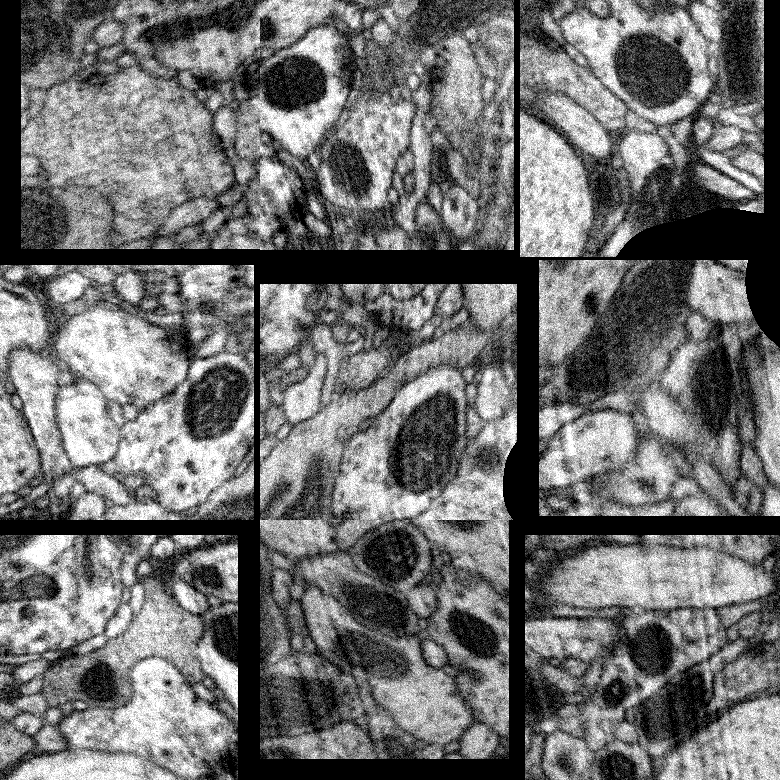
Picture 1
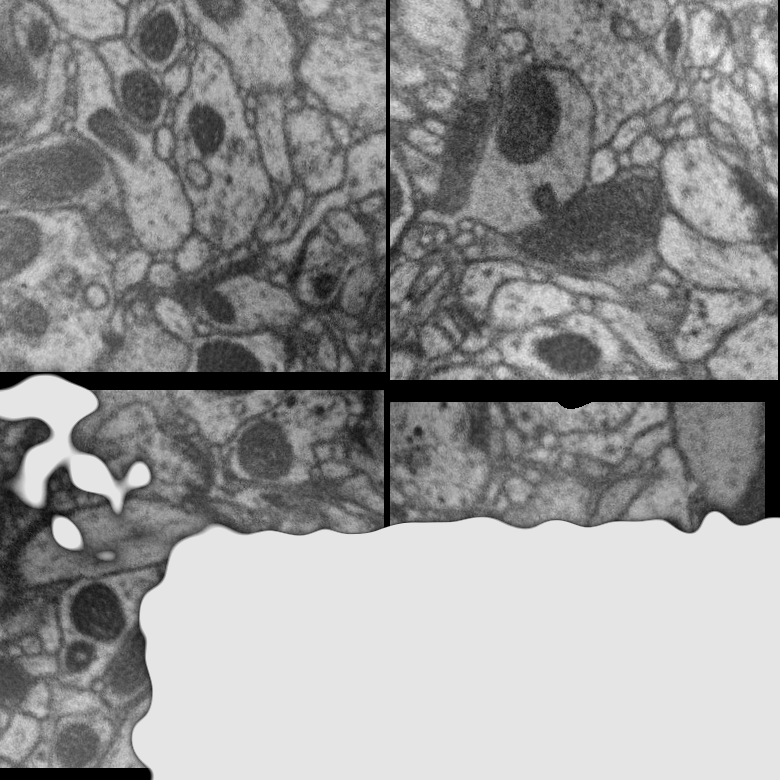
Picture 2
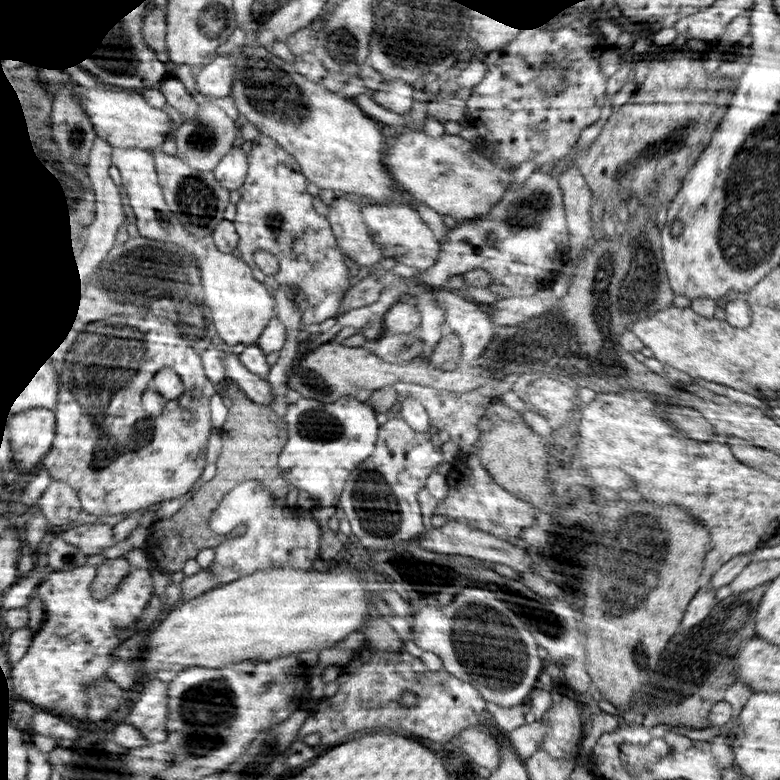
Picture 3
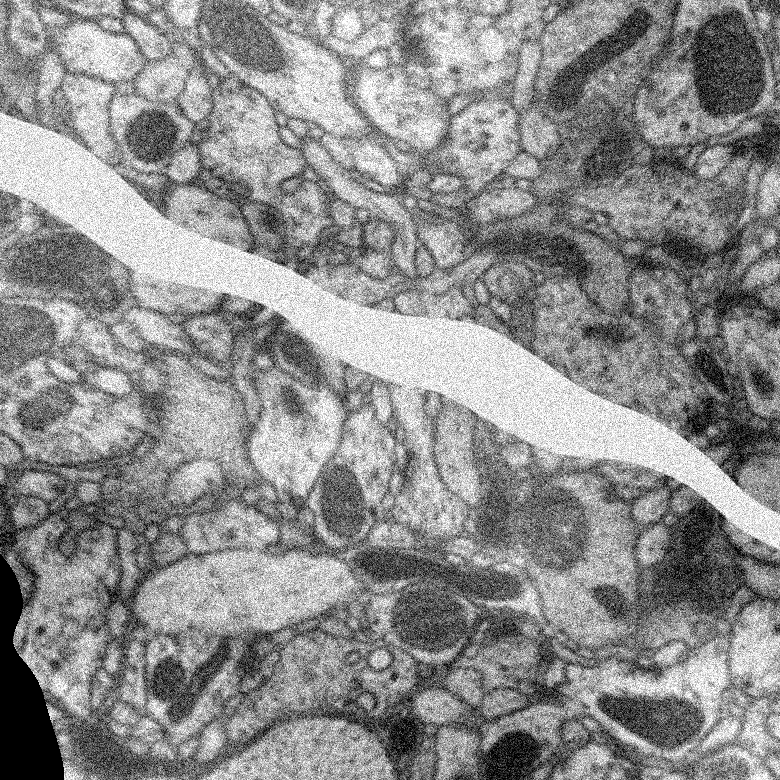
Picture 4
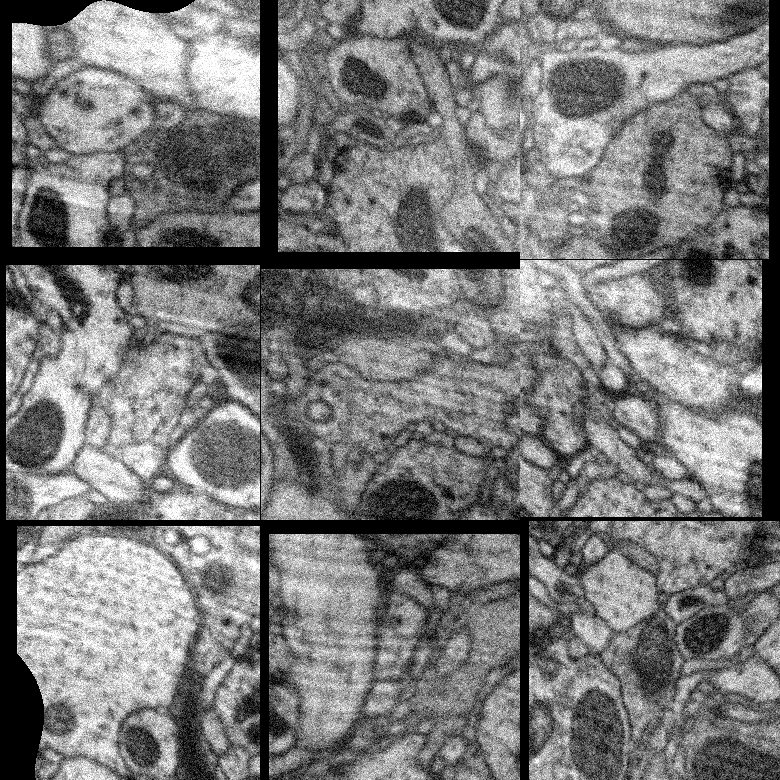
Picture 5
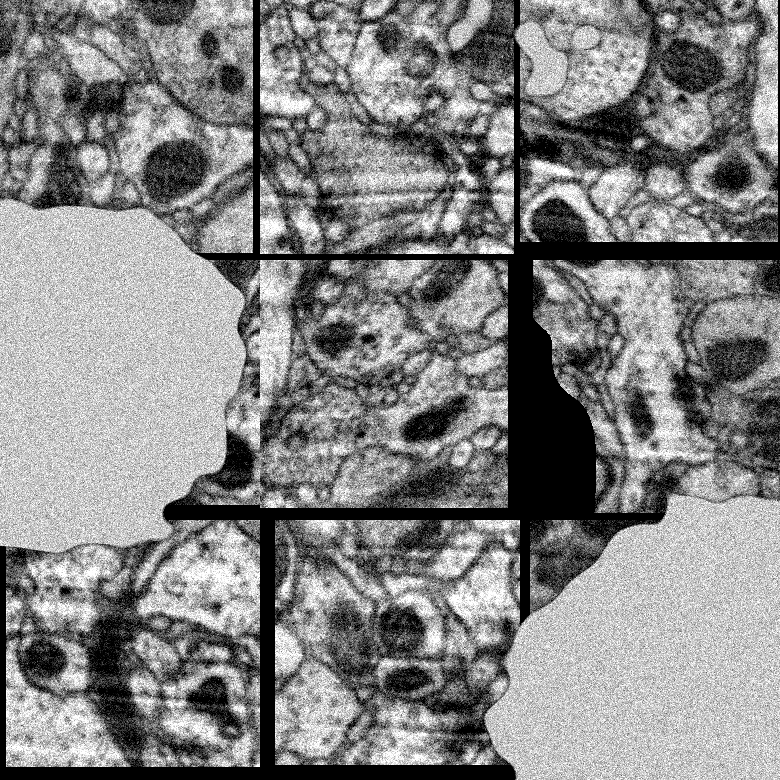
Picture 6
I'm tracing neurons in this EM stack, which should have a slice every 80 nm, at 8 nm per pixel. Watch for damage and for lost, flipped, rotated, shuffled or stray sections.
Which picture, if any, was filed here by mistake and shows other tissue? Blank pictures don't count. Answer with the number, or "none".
none

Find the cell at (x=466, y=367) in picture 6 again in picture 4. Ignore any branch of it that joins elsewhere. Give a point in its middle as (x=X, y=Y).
(x=386, y=207)

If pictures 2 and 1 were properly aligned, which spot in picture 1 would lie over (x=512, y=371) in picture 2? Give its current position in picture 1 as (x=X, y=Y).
(x=581, y=507)

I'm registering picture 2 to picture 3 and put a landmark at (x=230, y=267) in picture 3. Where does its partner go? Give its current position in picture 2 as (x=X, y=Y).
(x=161, y=174)

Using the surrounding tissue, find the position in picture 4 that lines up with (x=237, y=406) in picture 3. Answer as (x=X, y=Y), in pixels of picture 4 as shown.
(x=189, y=376)

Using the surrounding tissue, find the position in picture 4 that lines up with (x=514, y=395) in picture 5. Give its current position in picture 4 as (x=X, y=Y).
(x=441, y=272)

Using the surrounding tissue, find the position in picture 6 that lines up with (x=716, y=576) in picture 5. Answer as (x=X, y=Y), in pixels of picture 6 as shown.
(x=430, y=707)

